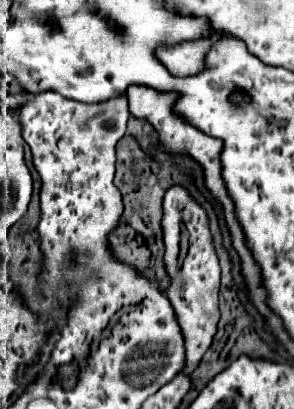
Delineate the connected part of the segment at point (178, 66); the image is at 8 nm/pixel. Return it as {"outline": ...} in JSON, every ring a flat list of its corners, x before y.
{"outline":[[180,42,176,46,162,46,156,50,160,62,176,76,198,74,204,68,204,54,208,52,208,42]]}

